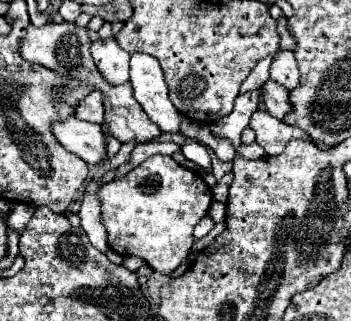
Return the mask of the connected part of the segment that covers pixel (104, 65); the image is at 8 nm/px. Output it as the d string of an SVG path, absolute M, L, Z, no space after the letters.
M114 38L92 42L92 58L102 76L110 84L124 84L130 78L128 74L130 56L116 44Z

